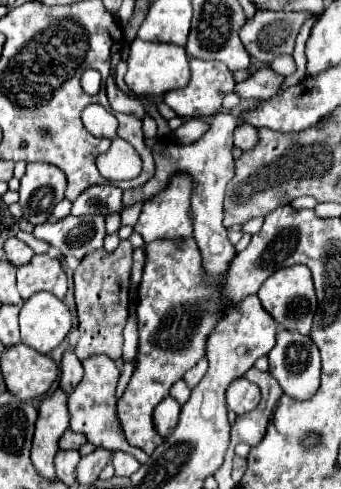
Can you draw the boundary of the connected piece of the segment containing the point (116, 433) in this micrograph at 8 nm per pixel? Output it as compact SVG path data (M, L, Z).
M93 354L89 356L87 360L83 360L83 368L85 368L85 376L83 380L77 384L77 388L73 390L73 394L69 396L69 416L71 416L71 430L75 432L81 432L87 436L87 440L97 446L97 448L107 448L111 452L127 452L131 456L135 456L141 464L147 462L147 454L141 452L139 448L133 448L125 436L123 436L123 430L119 426L119 420L117 420L117 396L115 396L115 390L117 390L117 380L119 380L119 368L117 368L117 362L111 360L109 356L105 354Z

